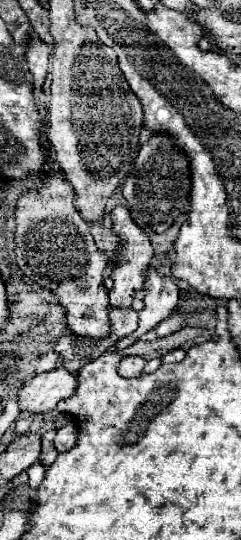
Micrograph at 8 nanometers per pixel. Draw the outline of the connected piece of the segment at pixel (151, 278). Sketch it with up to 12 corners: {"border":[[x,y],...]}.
{"border":[[152,268],[144,282],[146,306],[138,328],[116,344],[118,350],[138,342],[174,312],[180,296],[170,278]]}

